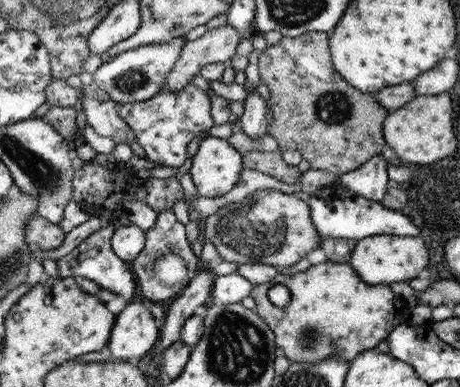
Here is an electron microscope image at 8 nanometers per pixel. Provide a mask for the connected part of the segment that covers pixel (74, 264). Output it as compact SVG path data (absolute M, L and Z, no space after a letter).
M108 224L106 227L95 231L83 241L80 242L73 250L55 261L58 268L60 278L81 276L88 280L92 280L104 290L114 292L116 296L122 296L124 302L128 303L132 298L132 294L136 292L136 283L129 262L120 260L110 248L110 236L114 232L114 226Z

